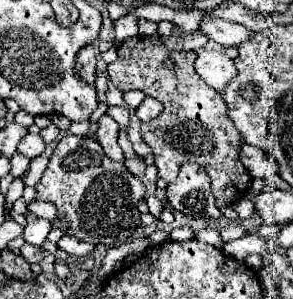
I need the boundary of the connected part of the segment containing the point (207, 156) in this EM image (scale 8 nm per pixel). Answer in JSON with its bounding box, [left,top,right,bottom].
[108,36,252,208]

